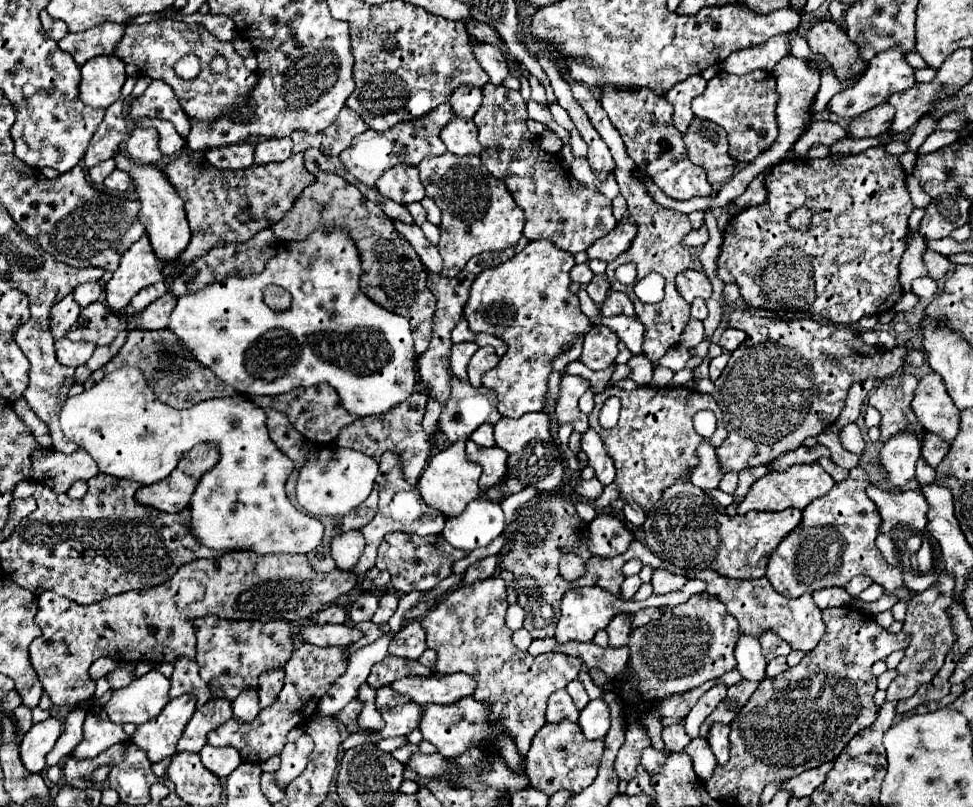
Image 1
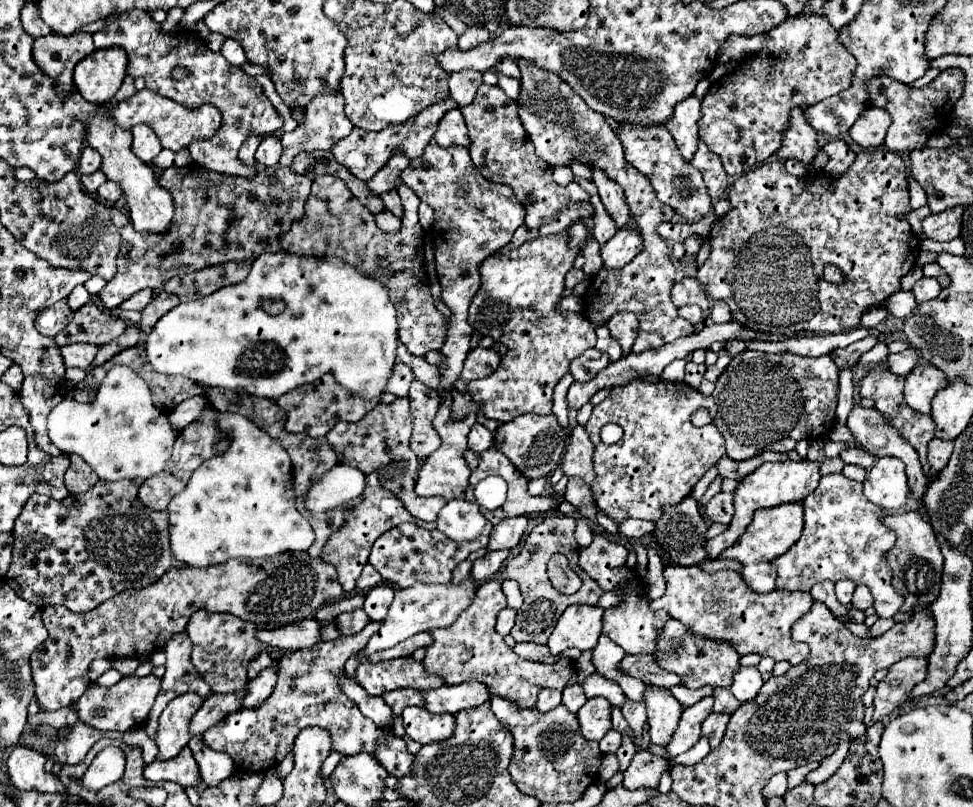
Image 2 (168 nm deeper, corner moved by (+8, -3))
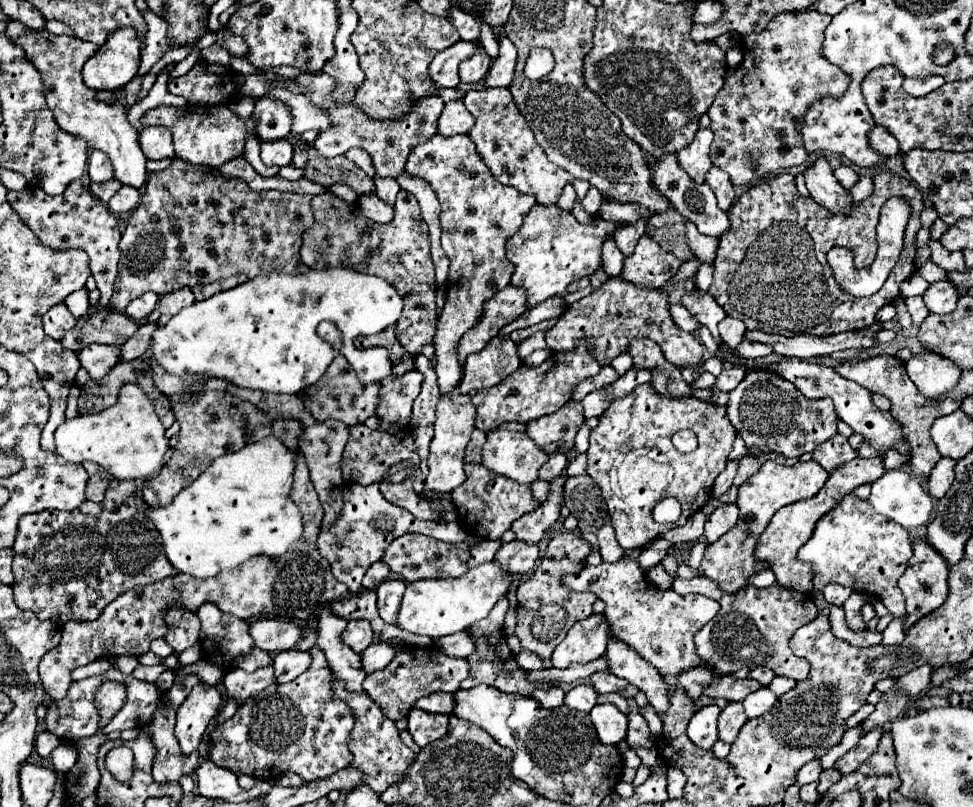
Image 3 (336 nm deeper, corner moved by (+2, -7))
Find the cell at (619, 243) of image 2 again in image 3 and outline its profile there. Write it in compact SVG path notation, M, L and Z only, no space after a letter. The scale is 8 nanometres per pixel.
M642 236L634 254L624 260L622 278L636 286L658 290L676 274L680 264L682 262L674 254L664 252L658 242Z

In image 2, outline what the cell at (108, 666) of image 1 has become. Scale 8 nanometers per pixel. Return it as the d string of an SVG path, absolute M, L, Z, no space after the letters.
M94 660L90 664L90 680L98 680L110 668L112 668L112 660Z

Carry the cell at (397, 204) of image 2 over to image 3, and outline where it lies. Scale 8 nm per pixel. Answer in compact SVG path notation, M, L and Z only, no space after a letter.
M374 176L374 184L376 184L376 196L392 206L396 202L396 194L400 192L400 186L396 184L396 180Z

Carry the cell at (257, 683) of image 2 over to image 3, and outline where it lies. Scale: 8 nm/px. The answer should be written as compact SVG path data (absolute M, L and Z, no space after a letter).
M286 650L274 658L274 668L276 668L276 684L290 682L298 678L302 672L310 668L312 656L310 652L300 652L300 650Z

